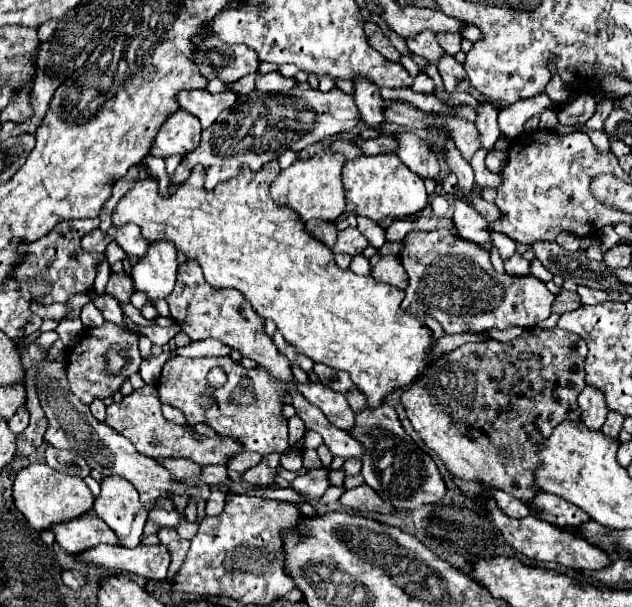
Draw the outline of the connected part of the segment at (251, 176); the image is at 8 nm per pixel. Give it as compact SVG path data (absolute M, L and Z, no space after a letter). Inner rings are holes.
M277 160L267 162L259 172L243 170L237 176L237 186L223 186L207 190L203 168L193 168L191 176L173 194L161 196L159 182L153 176L137 180L113 210L113 224L137 224L143 238L153 244L159 240L171 240L177 252L183 252L187 260L201 264L205 280L215 288L235 288L243 292L245 300L253 306L257 316L269 318L277 324L283 338L301 354L323 362L335 370L347 370L355 386L367 396L369 408L377 408L383 398L395 388L409 386L427 368L427 348L433 342L431 330L421 320L403 314L399 308L403 290L375 282L371 276L357 276L351 270L341 270L331 250L319 244L313 236L307 236L305 224L289 212L289 208L277 208L269 196L269 184L279 176Z

